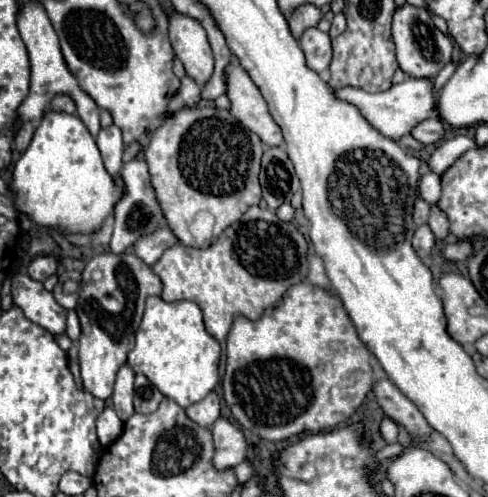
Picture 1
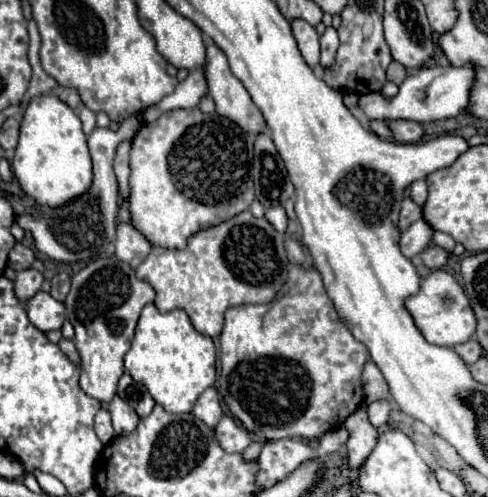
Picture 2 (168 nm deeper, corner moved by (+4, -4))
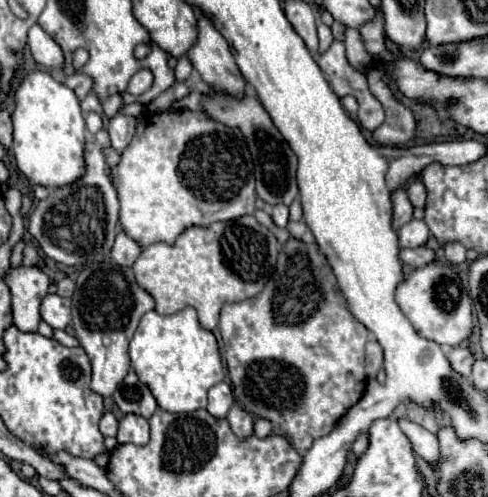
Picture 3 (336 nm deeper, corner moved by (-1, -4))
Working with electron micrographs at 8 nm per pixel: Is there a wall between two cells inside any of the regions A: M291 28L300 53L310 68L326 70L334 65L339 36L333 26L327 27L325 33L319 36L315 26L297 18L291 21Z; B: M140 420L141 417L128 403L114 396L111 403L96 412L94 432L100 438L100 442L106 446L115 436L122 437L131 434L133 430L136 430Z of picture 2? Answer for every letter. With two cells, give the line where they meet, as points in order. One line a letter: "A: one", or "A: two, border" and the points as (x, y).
A: two, border (320, 36), (319, 51), (319, 66)
B: two, border (105, 406), (109, 412), (110, 422), (115, 435)

